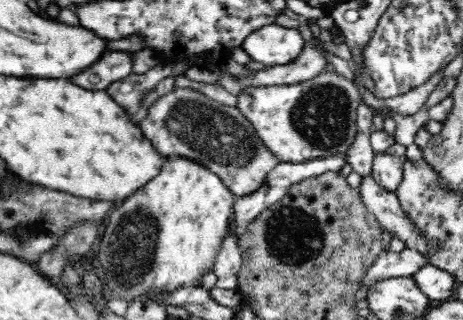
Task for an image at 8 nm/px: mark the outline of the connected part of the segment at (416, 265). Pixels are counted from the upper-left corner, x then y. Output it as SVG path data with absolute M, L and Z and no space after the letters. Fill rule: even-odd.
M404 248L401 252L382 250L361 279L361 286L370 288L376 282L395 277L413 277L419 268L426 266L427 258L419 251Z

